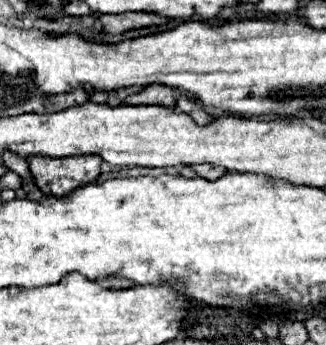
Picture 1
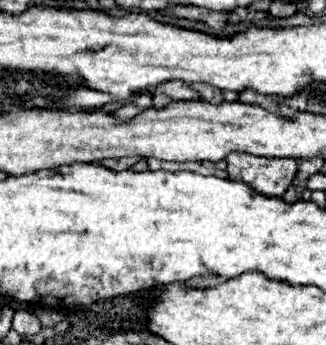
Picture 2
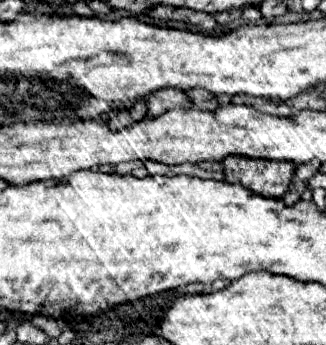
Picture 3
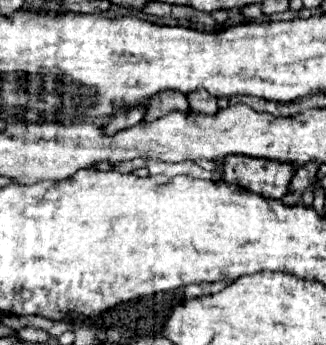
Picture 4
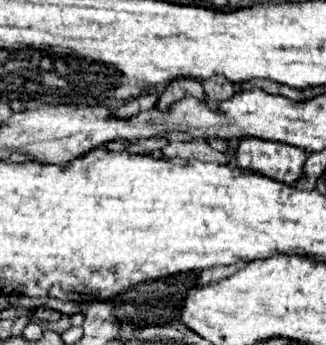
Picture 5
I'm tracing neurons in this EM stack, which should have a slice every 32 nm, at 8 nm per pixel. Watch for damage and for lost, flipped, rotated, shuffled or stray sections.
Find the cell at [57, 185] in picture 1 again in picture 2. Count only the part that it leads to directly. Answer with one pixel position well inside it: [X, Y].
[270, 177]

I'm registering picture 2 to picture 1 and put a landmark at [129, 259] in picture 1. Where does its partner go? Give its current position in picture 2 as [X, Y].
[194, 255]

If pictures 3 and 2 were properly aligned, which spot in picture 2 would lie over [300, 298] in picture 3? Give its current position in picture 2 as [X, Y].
[297, 299]

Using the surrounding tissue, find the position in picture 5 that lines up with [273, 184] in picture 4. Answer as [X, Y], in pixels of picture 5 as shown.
[287, 168]

